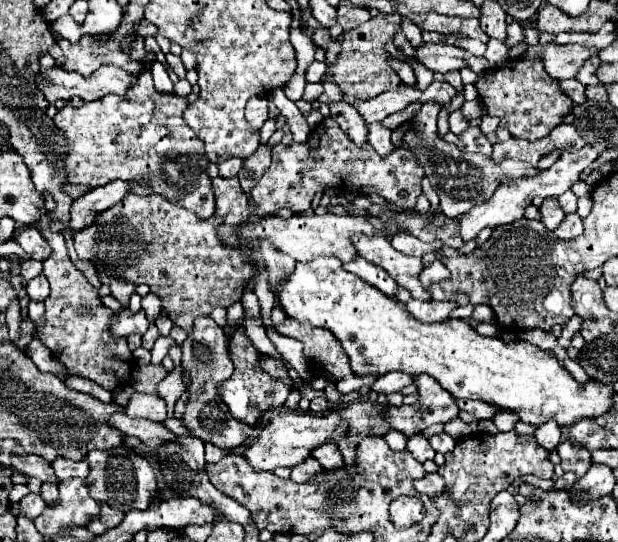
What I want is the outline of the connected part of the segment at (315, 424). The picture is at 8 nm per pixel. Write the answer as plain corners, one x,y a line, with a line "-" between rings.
283,410
277,412
269,422
261,424
259,438
255,438
245,448
245,460
251,464
253,470
275,470
277,466
295,466
303,462
313,448
337,442
347,430
347,424
339,420
337,412
329,416
313,416
313,414
301,414
299,410

